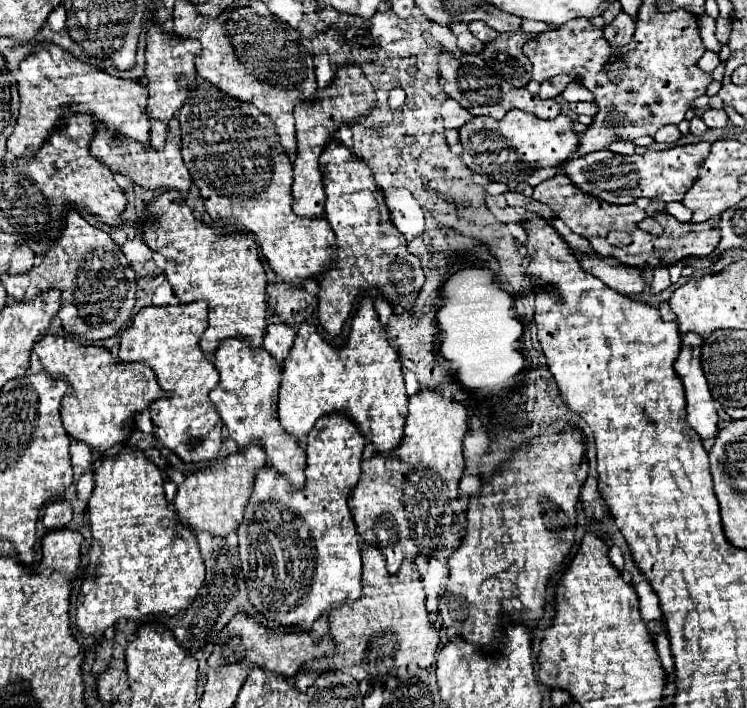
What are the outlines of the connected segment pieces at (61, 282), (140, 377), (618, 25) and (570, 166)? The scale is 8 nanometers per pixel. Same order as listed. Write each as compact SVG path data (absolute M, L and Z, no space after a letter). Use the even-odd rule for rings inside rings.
M77 211L67 213L61 239L39 259L39 263L31 271L21 273L21 275L3 273L1 283L5 285L7 293L15 301L31 301L31 297L35 297L43 289L61 289L63 303L61 303L61 309L59 309L59 319L63 321L63 329L65 329L67 335L79 335L87 341L101 341L101 339L119 335L123 325L129 321L129 317L133 313L135 293L137 293L135 271L131 269L123 251L113 243L109 233L89 225Z
M45 335L35 343L33 351L39 355L47 373L57 379L67 379L71 385L71 393L61 401L65 431L73 439L85 441L101 453L129 437L131 427L127 427L125 421L131 419L131 415L147 409L155 399L163 397L163 389L159 389L155 371L149 365L123 363L105 347L81 345L61 335ZM125 371L133 371L135 375L125 375Z
M621 13L611 25L607 25L607 27L603 29L605 39L607 39L609 45L613 45L613 47L623 47L623 45L627 45L627 43L631 41L633 33L635 33L635 23L633 23L633 19L631 19L627 13Z
M709 141L677 145L665 151L647 149L645 153L633 155L615 155L609 149L605 149L567 161L561 167L561 171L565 171L579 189L607 203L633 203L639 197L659 201L683 201L687 189L695 183L695 175L699 175L699 165L705 161L709 149Z

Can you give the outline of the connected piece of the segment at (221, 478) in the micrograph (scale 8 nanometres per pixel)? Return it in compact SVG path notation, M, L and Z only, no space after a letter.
M247 445L247 449L239 449L237 453L227 455L225 459L215 461L215 465L195 471L185 477L175 495L175 511L181 517L181 523L191 527L193 531L209 531L211 535L225 537L237 531L243 521L243 511L253 493L255 471L263 467L267 461L263 449L259 445Z

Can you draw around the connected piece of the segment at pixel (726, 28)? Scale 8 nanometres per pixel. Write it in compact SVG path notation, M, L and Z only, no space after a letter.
M723 17L717 19L717 33L715 35L717 35L717 41L721 45L727 45L729 35L731 35L731 23L729 23L729 19L723 19Z

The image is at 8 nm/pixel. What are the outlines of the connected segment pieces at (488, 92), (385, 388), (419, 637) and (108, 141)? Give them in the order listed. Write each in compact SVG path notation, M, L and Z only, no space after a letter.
M441 53L441 65L439 73L445 79L445 93L455 99L461 107L465 107L471 115L489 115L493 119L501 119L511 109L521 109L527 113L533 113L541 119L553 119L561 113L561 107L555 99L539 99L537 95L529 93L525 87L517 89L505 79L497 77L479 55L463 55L461 59L453 59L449 53Z
M371 297L361 299L351 321L347 345L335 347L327 343L313 325L303 323L289 355L283 361L283 381L279 389L281 427L301 441L319 417L333 411L347 413L365 439L379 449L379 453L391 453L399 447L407 417L405 381L399 355L387 341L387 333L377 317Z
M363 545L363 579L361 597L351 605L341 605L329 613L331 635L335 639L335 653L323 657L325 661L317 665L311 661L305 671L325 673L343 671L357 681L369 681L373 685L383 685L389 675L401 665L415 661L419 667L429 667L435 663L435 653L439 649L439 635L429 621L425 611L425 591L421 577L415 571L413 561L403 561L399 575L389 575L385 569L385 557L371 545Z
M173 117L173 121L169 121L167 143L165 143L165 149L161 149L161 151L155 151L151 147L143 149L143 145L135 145L135 141L127 141L127 137L111 137L111 133L107 133L107 129L103 129L103 125L95 127L89 151L93 157L103 161L113 173L123 173L145 189L165 187L165 189L177 189L181 193L189 191L191 175L181 159L181 131L179 131L179 121L175 117Z

